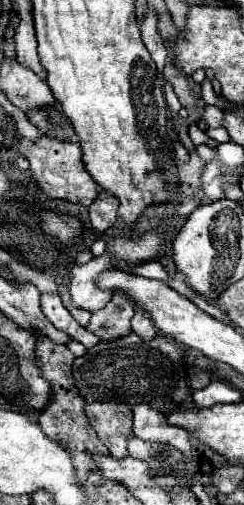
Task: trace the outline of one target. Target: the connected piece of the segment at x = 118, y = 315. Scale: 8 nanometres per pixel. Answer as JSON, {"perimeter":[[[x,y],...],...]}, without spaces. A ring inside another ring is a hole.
{"perimeter":[[[118,291],[110,299],[108,307],[92,313],[86,329],[98,335],[100,339],[118,339],[130,333],[132,315],[134,315],[134,301],[128,295],[122,295],[122,291]]]}

